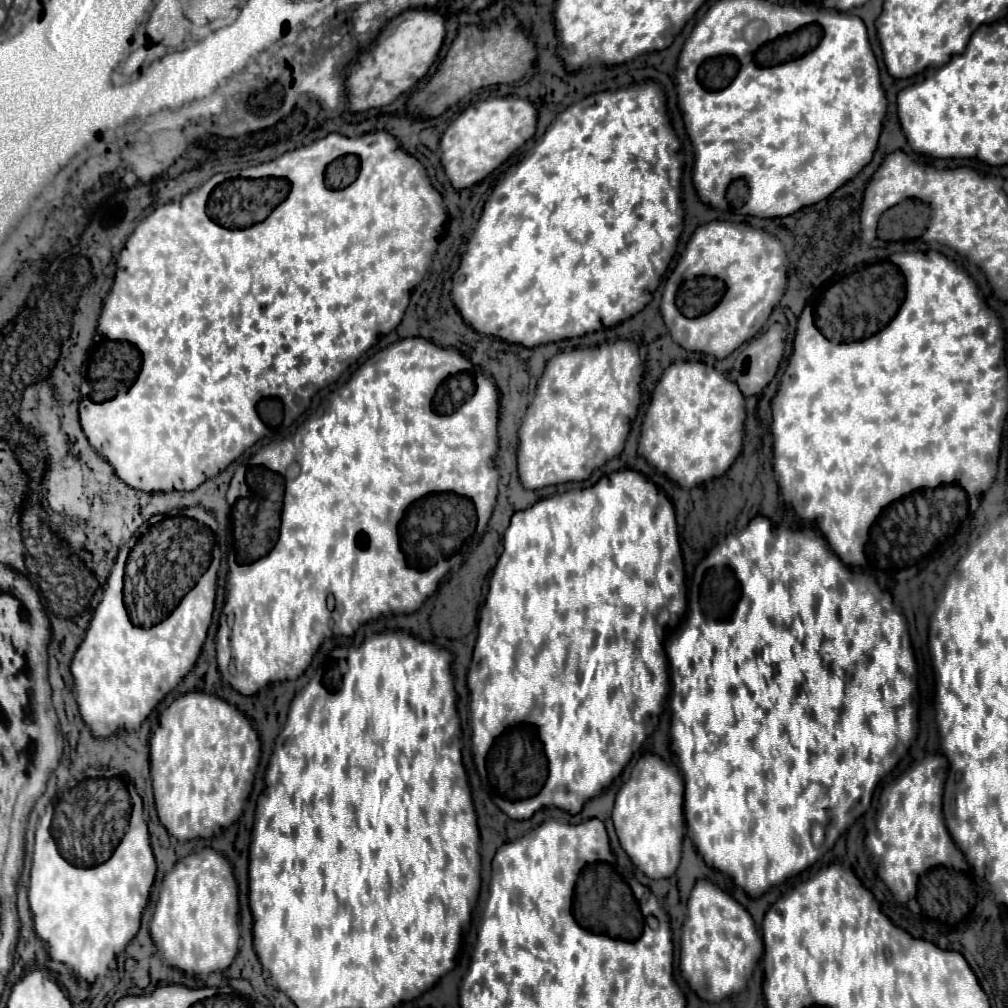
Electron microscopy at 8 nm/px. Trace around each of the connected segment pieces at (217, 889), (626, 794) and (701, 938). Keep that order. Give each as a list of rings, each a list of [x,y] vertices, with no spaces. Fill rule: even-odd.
[[[205,847],[191,853],[165,875],[151,917],[151,937],[165,961],[181,971],[209,975],[231,965],[239,945],[239,889],[231,863],[219,851]]]
[[[645,753],[635,763],[629,781],[619,789],[613,809],[613,823],[621,847],[627,851],[633,863],[651,879],[671,877],[681,861],[683,847],[683,801],[685,785],[679,769],[665,763],[655,753]]]
[[[699,879],[689,895],[687,921],[681,933],[681,973],[691,989],[705,1001],[721,1001],[747,987],[761,955],[763,941],[749,911],[717,885]]]

